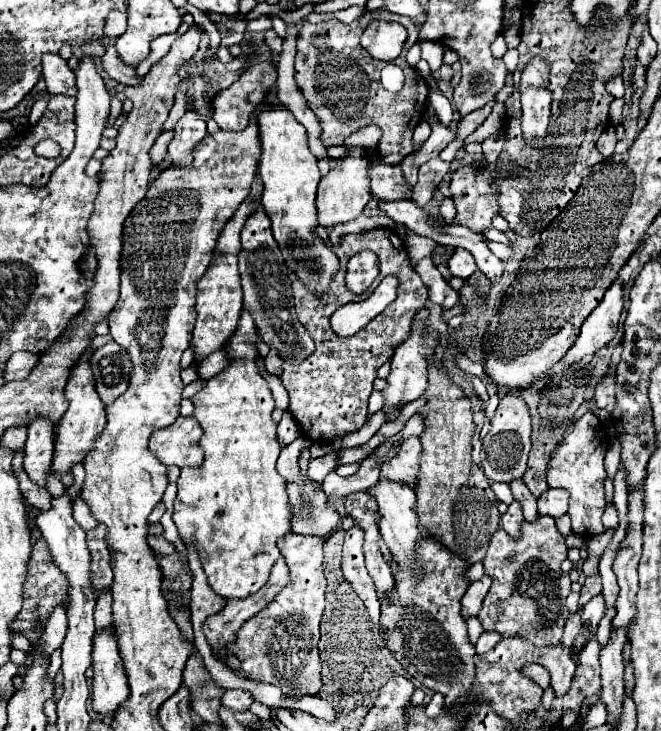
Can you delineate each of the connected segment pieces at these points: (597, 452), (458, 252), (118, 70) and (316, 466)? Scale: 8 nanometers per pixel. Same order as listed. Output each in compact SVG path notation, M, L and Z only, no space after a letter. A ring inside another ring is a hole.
M585 413L581 419L575 421L573 431L563 437L563 443L553 451L549 463L547 483L549 487L563 487L569 491L569 515L571 515L573 531L583 537L593 537L605 531L601 517L607 507L605 493L603 493L603 483L607 479L603 459L605 459L607 445L609 445L607 435L601 427L599 417L593 413Z
M463 248L455 249L454 255L448 261L448 266L452 275L463 280L468 279L477 270L475 260Z
M113 45L107 47L105 55L101 57L101 65L103 65L105 73L111 79L119 81L119 83L125 83L125 85L139 85L141 83L141 79L137 79L137 75L135 75L135 69L125 65L125 63L121 63L121 59L117 57L117 51L115 51Z
M327 453L323 457L311 459L309 467L307 467L307 477L313 481L323 481L331 471L335 469L335 455Z

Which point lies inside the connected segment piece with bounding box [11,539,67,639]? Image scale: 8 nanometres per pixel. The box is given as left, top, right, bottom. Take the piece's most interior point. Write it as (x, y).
(44, 587)

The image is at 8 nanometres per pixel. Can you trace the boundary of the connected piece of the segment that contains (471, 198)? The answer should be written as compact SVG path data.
M473 159L469 165L461 165L451 173L451 197L457 207L453 225L465 225L475 233L483 233L491 227L491 221L499 215L497 179L501 179L501 169L497 169L497 163L485 163L485 167L479 167L479 159Z

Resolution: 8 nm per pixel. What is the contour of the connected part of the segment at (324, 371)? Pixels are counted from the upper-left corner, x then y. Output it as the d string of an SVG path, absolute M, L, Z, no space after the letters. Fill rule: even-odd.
M371 229L365 233L345 235L341 245L335 247L339 257L339 271L329 285L325 295L313 295L309 287L301 285L297 277L293 279L293 295L295 295L295 311L301 325L309 331L311 339L315 341L315 351L309 359L301 363L289 363L283 359L283 373L281 383L289 393L289 413L297 421L303 431L305 439L313 443L335 443L341 441L345 435L359 431L367 421L367 401L373 391L373 381L377 379L377 369L393 357L393 349L401 343L411 329L411 319L415 311L419 311L428 299L428 289L423 285L419 275L409 267L405 243L391 231L391 229ZM361 249L373 249L379 259L379 275L371 286L378 286L387 275L397 275L399 289L397 299L373 321L369 321L361 331L351 337L335 335L329 327L329 317L341 305L349 301L361 301L361 297L353 295L345 287L345 265L349 257Z

